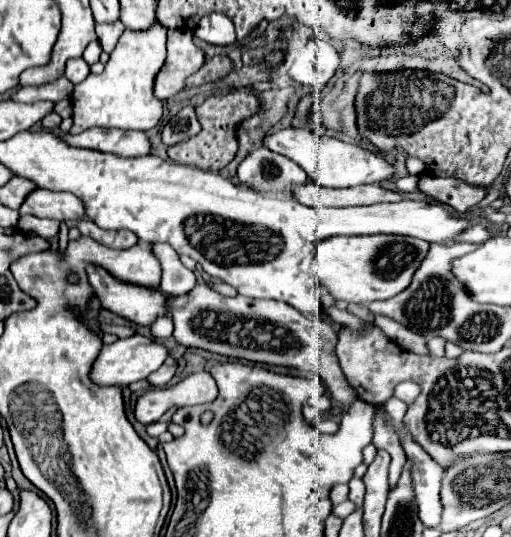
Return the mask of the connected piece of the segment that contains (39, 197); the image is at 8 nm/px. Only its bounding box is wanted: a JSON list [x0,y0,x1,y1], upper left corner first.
[20,188,86,222]

